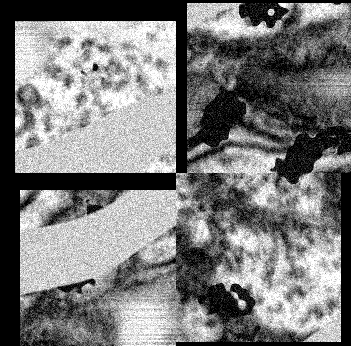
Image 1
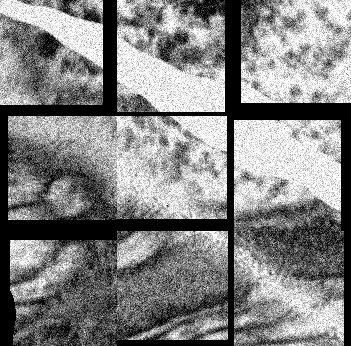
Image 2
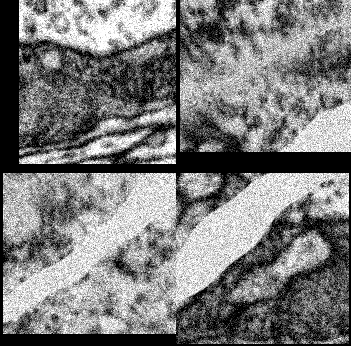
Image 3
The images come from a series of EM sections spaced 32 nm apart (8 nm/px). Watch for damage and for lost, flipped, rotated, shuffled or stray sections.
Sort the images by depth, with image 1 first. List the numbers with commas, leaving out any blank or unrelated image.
1, 2, 3

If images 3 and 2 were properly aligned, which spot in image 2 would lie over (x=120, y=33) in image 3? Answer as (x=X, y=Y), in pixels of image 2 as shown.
(x=248, y=204)

